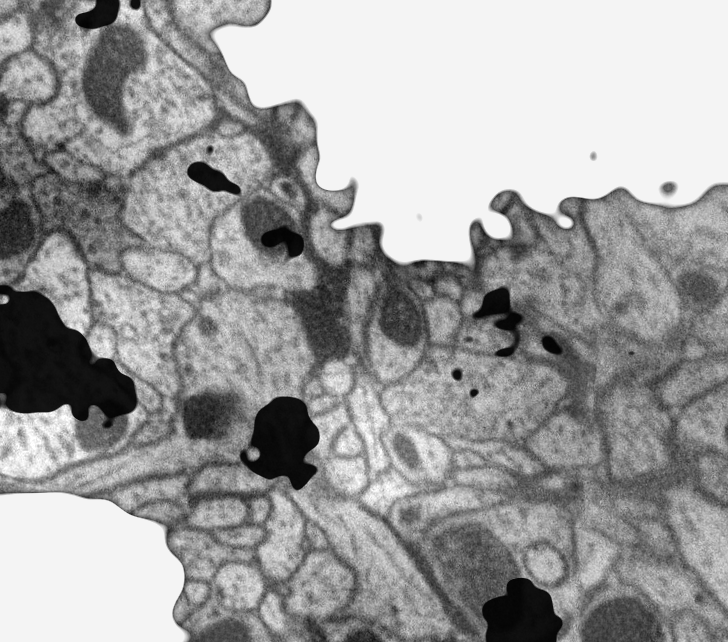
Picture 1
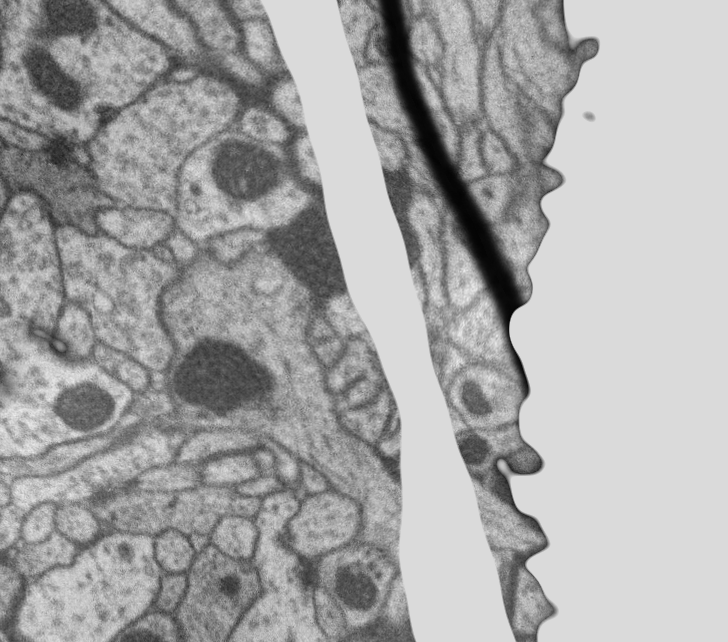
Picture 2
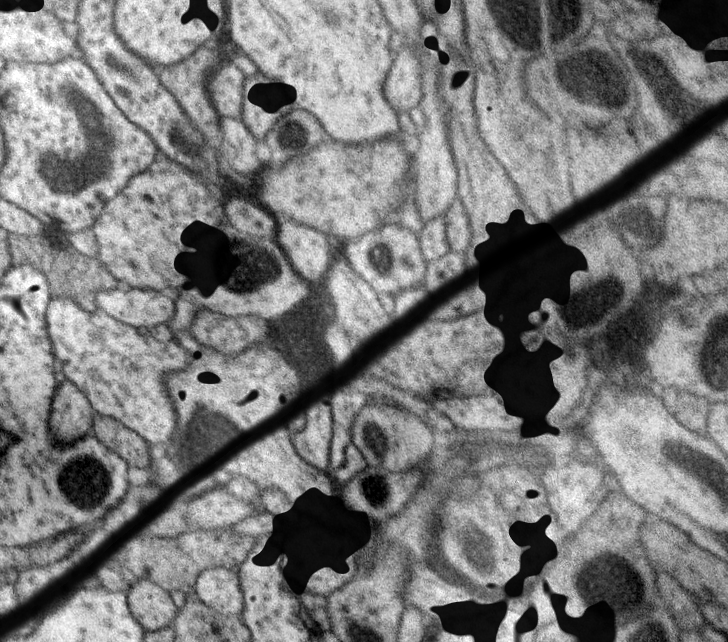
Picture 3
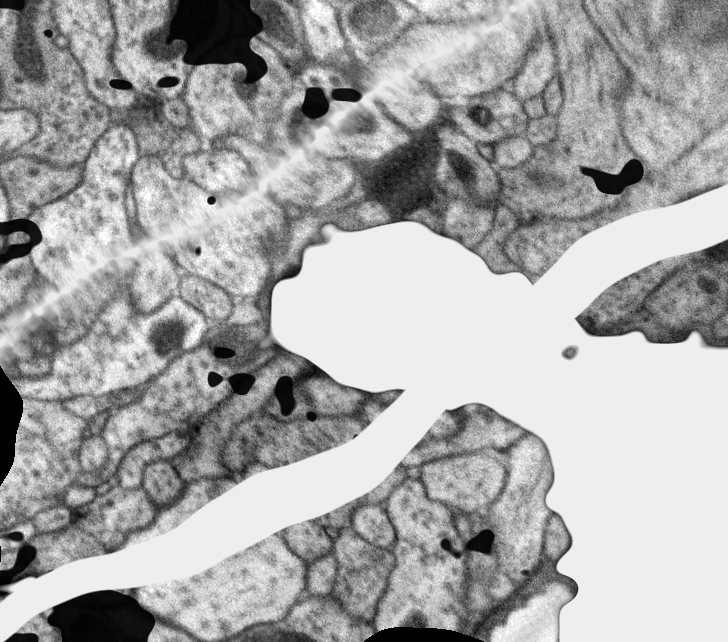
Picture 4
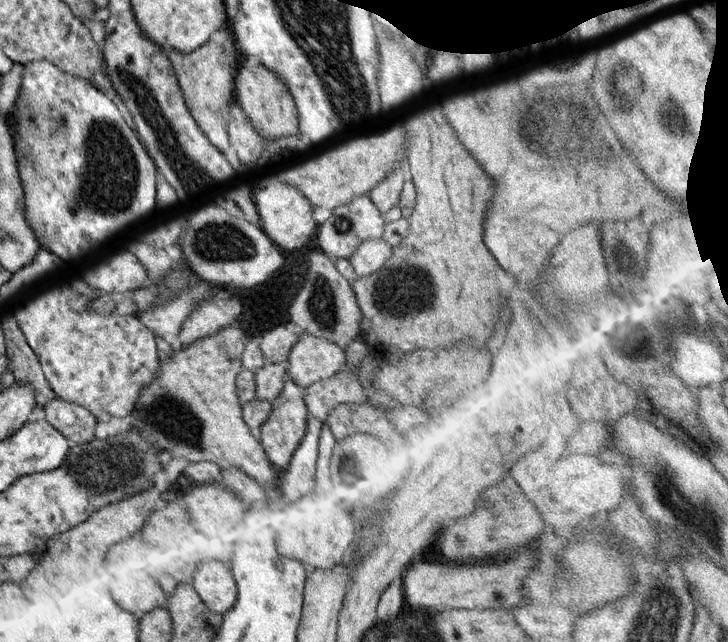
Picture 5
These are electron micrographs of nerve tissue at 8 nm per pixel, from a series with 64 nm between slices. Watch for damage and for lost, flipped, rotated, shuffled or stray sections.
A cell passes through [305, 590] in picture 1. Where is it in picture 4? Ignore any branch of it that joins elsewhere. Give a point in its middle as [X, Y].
[466, 483]

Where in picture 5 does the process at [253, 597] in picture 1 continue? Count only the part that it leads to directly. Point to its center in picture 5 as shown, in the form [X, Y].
[214, 584]

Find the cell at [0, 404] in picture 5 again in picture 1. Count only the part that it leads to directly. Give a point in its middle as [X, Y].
[99, 347]

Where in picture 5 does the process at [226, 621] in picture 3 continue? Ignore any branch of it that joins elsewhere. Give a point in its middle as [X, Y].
[193, 626]

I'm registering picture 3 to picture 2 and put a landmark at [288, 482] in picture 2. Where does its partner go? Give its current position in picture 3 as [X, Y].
[264, 523]

